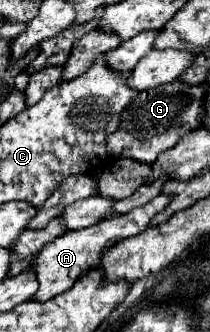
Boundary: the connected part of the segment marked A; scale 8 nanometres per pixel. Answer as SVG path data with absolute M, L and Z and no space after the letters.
M158 195L150 203L146 203L142 207L136 207L134 211L130 211L126 215L120 215L120 217L114 217L114 219L102 219L96 225L84 227L84 229L78 229L78 231L66 231L64 235L60 235L56 239L52 239L50 243L46 243L40 249L40 253L34 257L34 261L30 263L30 269L34 271L36 279L40 281L40 287L38 287L38 291L36 291L36 295L32 299L34 301L48 301L48 299L64 293L66 289L70 289L70 285L74 285L80 275L88 273L88 269L98 265L100 255L108 247L116 245L118 241L122 241L126 237L134 237L140 231L144 231L148 227L150 219L160 209L164 209L164 205L168 205L168 201L170 201L170 197Z

